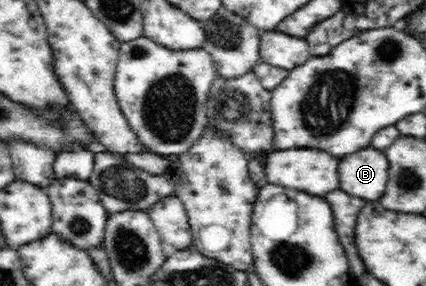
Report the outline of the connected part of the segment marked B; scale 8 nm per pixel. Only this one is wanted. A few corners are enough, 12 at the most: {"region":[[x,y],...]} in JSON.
{"region":[[371,146],[345,156],[340,189],[365,201],[383,197],[385,152]]}

